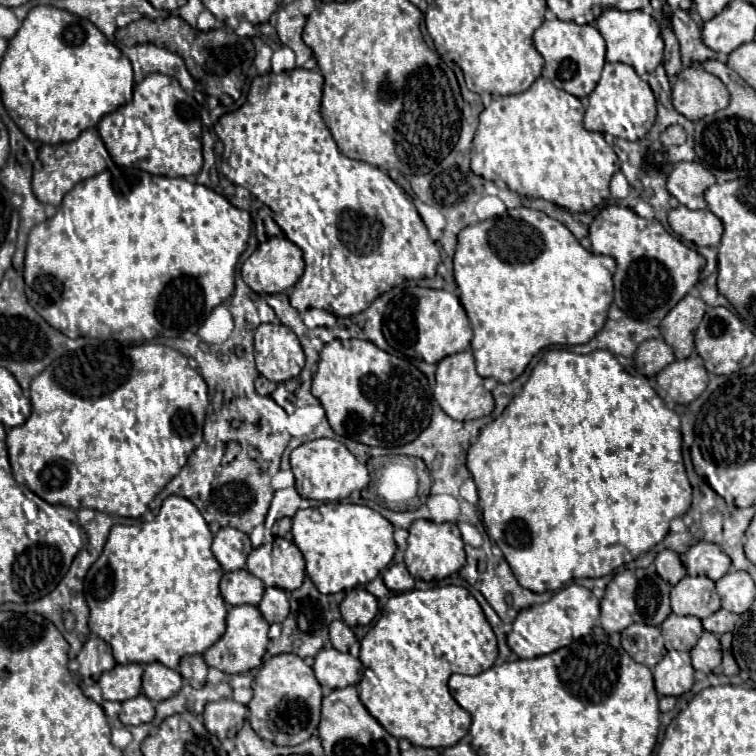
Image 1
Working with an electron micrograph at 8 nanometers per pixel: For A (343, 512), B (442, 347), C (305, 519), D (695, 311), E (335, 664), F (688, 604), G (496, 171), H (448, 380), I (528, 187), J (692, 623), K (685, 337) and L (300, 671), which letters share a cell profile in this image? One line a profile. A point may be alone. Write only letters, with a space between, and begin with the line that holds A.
A C
B
D K
E
F
G I
H
J
L

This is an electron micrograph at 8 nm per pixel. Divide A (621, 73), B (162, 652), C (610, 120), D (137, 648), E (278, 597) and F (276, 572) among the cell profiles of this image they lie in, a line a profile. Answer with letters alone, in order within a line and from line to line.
A C
B D
E
F

